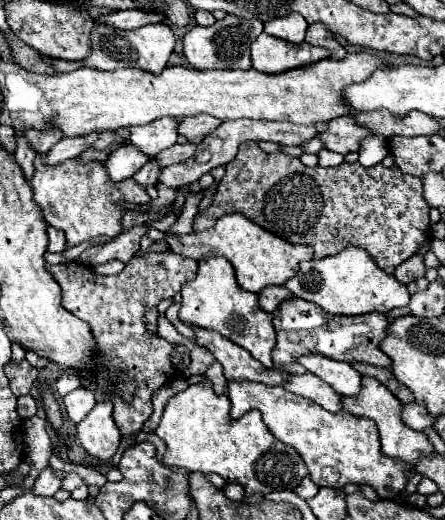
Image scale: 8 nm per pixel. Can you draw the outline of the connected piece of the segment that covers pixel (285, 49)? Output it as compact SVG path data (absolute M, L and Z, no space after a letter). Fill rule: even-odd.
M261 34L251 44L251 62L253 68L265 74L279 74L287 72L299 66L307 66L313 62L319 62L323 58L329 58L331 52L319 46L311 46L307 42L303 44L289 44L281 38Z

